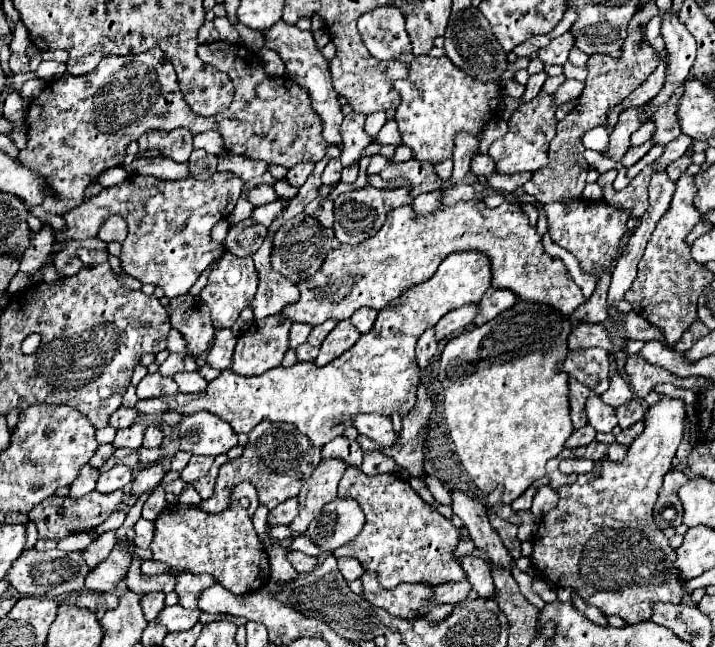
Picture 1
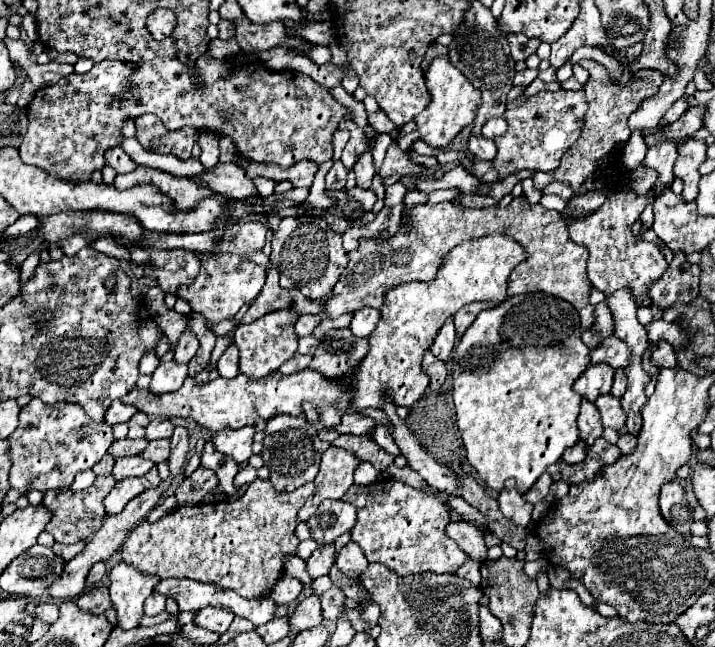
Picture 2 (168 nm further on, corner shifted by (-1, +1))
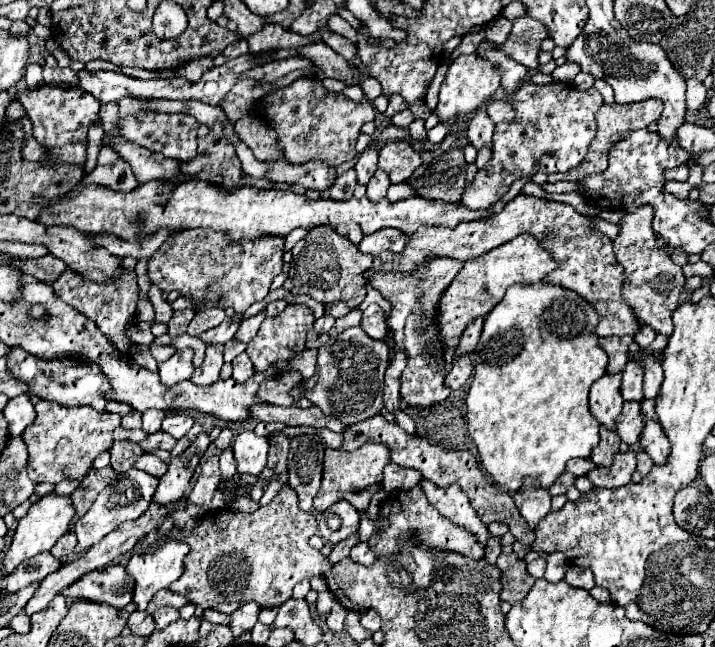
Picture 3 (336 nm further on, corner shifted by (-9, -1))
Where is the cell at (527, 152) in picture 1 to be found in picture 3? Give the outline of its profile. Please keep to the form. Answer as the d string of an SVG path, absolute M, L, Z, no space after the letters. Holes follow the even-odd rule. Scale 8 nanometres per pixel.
M526 80L518 84L516 92L512 94L512 104L516 108L514 120L496 124L492 160L476 172L472 186L468 186L462 196L462 204L472 210L490 208L496 204L508 192L510 184L522 176L536 172L566 172L576 168L584 160L594 138L594 116L602 106L602 96L596 88L582 92L576 90L574 84L566 82L538 86Z

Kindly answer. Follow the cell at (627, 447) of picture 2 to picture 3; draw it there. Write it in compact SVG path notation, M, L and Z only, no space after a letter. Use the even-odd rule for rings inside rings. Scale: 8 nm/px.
M640 452L640 454L638 454L638 468L636 468L634 476L632 476L632 482L640 482L640 480L650 472L652 466L654 466L652 458L650 458L646 452Z

